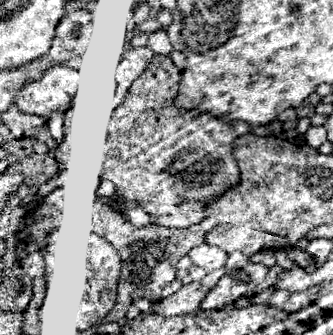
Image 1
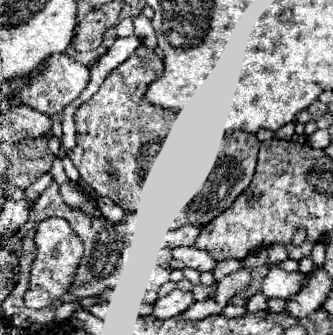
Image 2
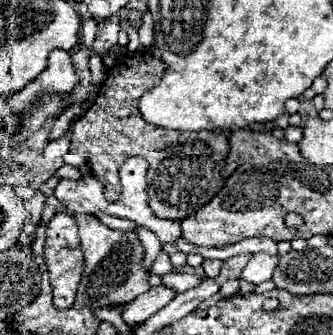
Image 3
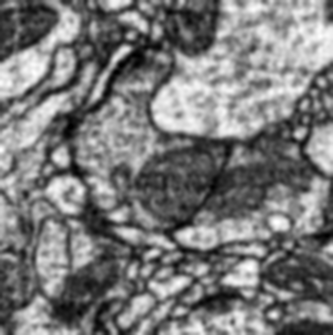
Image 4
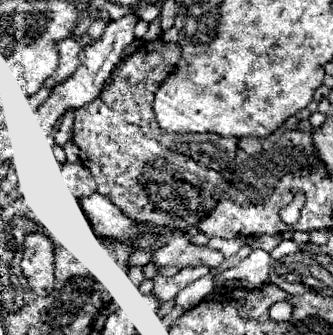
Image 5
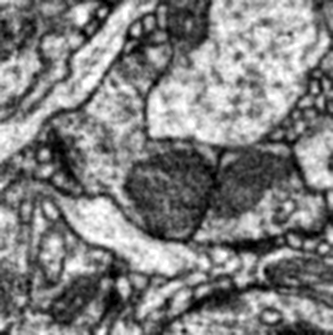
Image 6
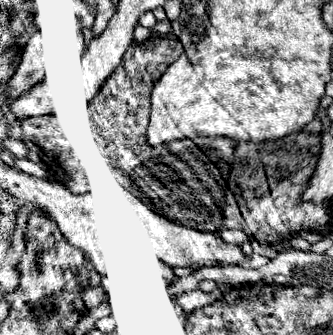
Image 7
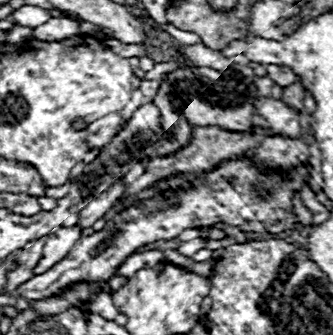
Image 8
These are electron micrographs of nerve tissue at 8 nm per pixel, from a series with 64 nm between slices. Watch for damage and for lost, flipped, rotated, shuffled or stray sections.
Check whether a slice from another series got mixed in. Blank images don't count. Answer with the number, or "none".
8

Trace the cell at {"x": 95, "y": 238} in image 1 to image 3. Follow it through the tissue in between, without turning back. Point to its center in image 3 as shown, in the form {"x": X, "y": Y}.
{"x": 65, "y": 261}

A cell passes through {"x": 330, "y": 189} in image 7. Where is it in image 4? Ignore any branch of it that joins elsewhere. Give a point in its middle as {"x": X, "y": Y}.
{"x": 326, "y": 149}

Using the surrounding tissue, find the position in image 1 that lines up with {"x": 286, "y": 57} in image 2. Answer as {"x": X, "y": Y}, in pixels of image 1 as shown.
{"x": 291, "y": 50}

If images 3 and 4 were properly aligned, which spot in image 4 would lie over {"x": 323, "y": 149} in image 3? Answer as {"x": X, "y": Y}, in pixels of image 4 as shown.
{"x": 331, "y": 150}

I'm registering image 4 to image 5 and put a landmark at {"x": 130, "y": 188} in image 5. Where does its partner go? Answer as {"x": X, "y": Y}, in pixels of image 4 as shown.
{"x": 123, "y": 193}

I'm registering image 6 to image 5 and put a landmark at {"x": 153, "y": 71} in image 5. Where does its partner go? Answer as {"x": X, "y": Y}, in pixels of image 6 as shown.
{"x": 145, "y": 76}

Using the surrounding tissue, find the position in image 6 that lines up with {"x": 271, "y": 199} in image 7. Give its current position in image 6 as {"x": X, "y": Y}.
{"x": 258, "y": 203}

